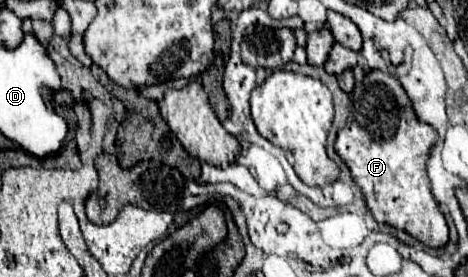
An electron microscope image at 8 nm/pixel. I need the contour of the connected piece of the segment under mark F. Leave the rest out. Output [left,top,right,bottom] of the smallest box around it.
[335,71,449,247]

